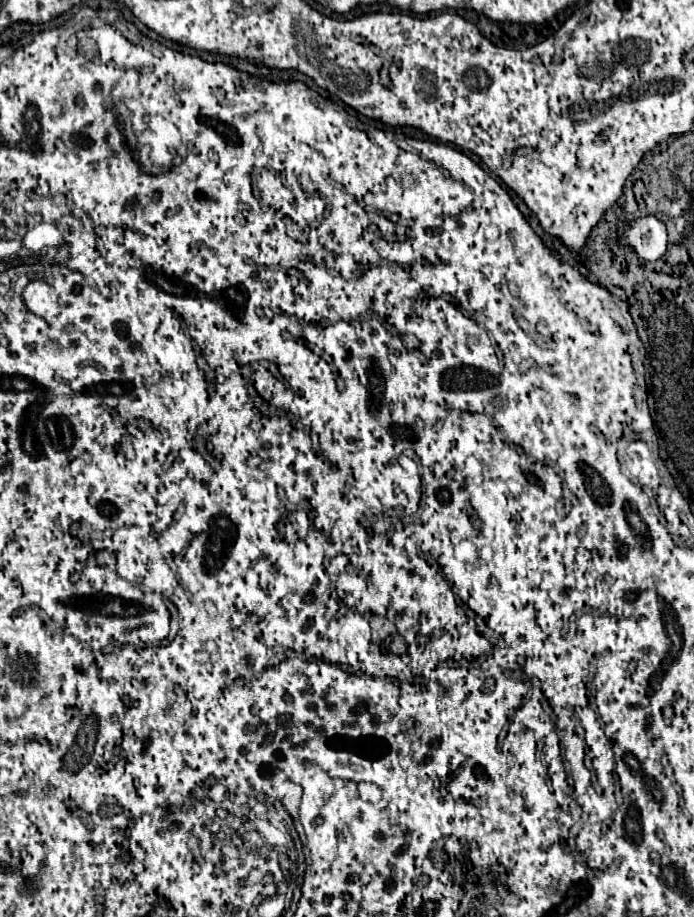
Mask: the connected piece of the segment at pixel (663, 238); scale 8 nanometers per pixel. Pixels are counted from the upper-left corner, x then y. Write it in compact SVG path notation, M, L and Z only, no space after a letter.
M653 215L639 218L633 226L619 232L619 246L631 246L637 256L646 261L657 261L665 254L668 245L667 228Z

